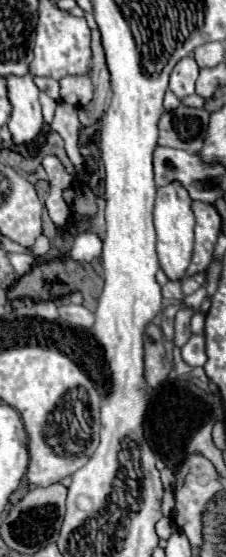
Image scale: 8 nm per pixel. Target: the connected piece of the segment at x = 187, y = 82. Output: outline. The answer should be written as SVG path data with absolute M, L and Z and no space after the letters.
M185 56L181 58L171 76L169 76L169 90L181 100L189 94L195 92L195 80L197 80L197 74L199 74L199 66L197 62L191 58L191 56Z

